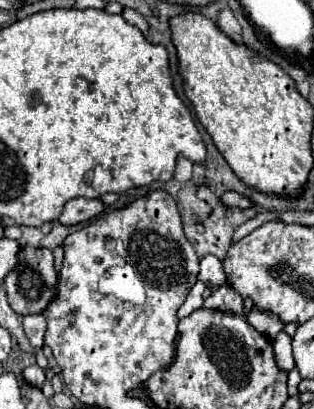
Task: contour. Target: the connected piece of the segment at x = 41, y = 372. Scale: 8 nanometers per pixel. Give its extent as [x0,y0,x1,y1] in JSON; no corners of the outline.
[23,365,45,389]

